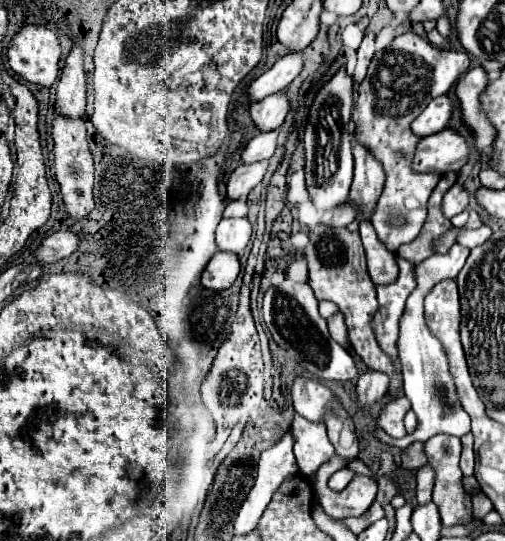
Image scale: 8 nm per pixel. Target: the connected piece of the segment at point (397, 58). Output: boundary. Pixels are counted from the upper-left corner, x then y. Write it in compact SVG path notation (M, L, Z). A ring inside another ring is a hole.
M406 33L396 37L390 47L374 55L368 67L368 75L360 85L356 109L352 115L356 135L382 161L386 169L386 185L370 221L378 233L378 239L392 253L396 253L400 245L410 243L418 237L426 221L428 199L442 179L440 173L416 173L412 169L414 149L422 137L410 133L410 125L434 97L438 97L440 93L448 93L450 87L460 79L460 75L468 71L468 67L470 57L464 51L438 49L426 39L420 39L414 33ZM390 215L402 215L408 223L400 229L390 227Z

